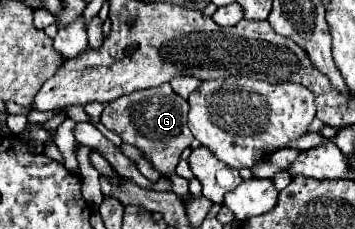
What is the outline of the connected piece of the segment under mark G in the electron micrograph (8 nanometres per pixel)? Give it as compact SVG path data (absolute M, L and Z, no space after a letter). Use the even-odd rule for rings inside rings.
M163 83L155 89L137 91L107 103L101 115L101 123L109 131L117 133L125 143L137 147L153 165L153 169L159 171L163 177L167 177L175 171L181 153L193 141L193 135L187 127L187 113L189 113L189 103L177 93L173 93L173 87L169 83Z

